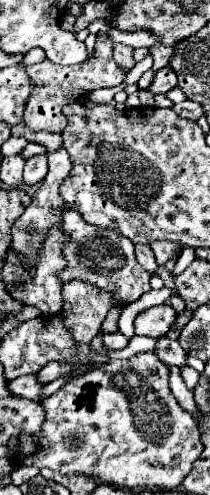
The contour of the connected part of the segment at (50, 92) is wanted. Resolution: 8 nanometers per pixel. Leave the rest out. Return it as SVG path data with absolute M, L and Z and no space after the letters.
M98 34L94 56L90 56L82 64L62 66L62 64L50 62L50 60L44 60L44 62L38 62L34 66L28 66L28 76L34 82L34 90L26 102L26 108L24 108L26 128L30 128L34 132L44 130L44 132L58 132L60 134L64 130L64 126L68 124L68 120L62 112L66 104L80 100L82 96L90 94L96 88L118 86L126 78L126 72L116 66L114 58L112 58L112 46L114 46L114 42L106 34Z

